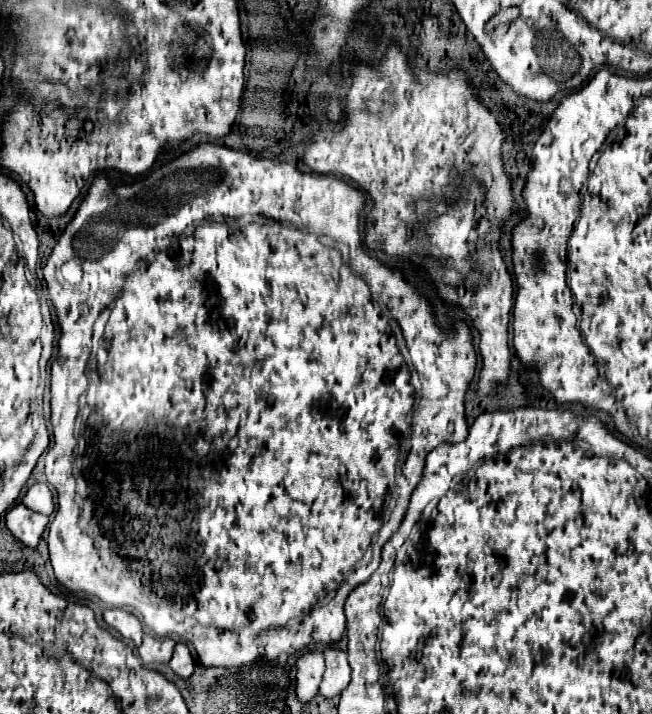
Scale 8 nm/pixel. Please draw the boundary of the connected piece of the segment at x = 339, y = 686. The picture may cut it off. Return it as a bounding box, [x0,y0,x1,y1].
[320,648,350,698]

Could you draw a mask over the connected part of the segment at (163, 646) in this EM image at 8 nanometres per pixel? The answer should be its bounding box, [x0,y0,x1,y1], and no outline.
[138,636,176,666]

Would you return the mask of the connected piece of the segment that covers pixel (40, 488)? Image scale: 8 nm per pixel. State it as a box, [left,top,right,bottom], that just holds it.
[22,484,54,514]

